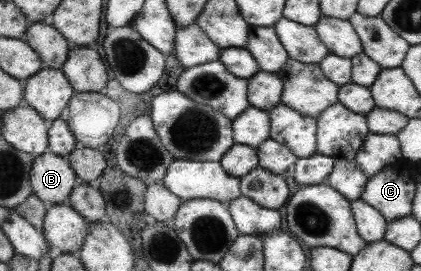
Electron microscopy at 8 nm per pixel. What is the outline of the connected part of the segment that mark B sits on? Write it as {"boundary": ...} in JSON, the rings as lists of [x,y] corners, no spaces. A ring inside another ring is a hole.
{"boundary":[[[45,151],[43,154],[35,156],[28,175],[28,183],[34,196],[47,205],[53,205],[62,204],[70,196],[70,192],[74,188],[74,178],[74,171],[68,166],[65,157]]]}

